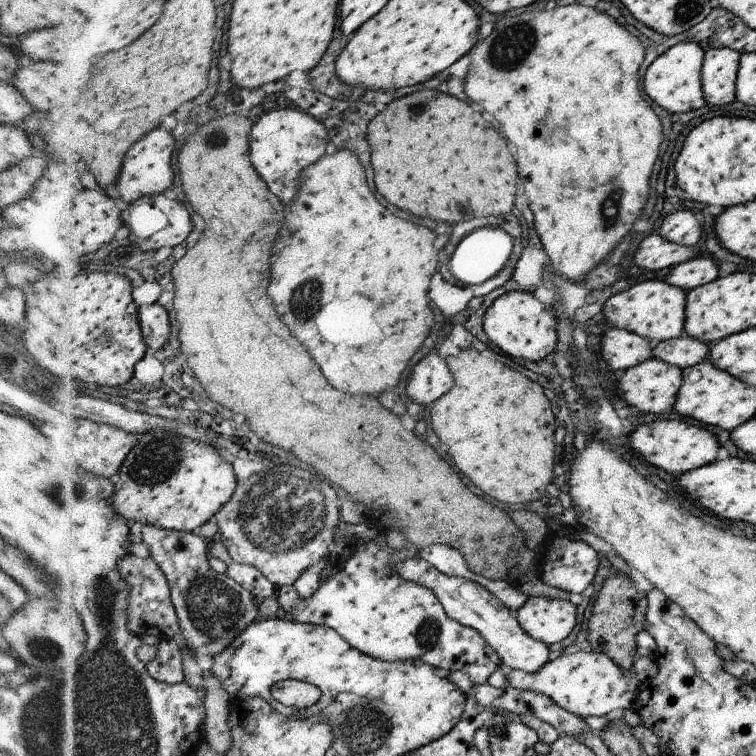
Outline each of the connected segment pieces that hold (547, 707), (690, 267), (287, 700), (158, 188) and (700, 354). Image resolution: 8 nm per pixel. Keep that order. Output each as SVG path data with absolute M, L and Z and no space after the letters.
M487 682L475 686L476 700L482 707L508 710L514 714L534 714L554 727L560 735L581 735L594 732L589 724L578 715L569 713L551 698L535 692L518 690L512 686L494 688Z
M698 258L687 260L673 266L661 275L663 280L672 286L680 287L685 292L698 289L715 281L718 276L719 266L716 266L710 258Z
M288 679L274 685L275 697L286 706L310 708L321 695L321 690L312 683L300 679Z
M158 128L146 138L142 138L130 150L128 160L123 166L121 177L114 187L113 192L122 194L123 197L132 204L155 196L164 194L174 186L176 172L174 172L174 154L176 154L176 138L172 132Z
M685 332L678 338L659 342L651 350L652 356L682 370L699 365L709 353L710 344L700 342Z

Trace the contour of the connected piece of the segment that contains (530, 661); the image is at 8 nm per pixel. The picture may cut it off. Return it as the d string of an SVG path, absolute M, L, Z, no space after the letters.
M416 556L408 559L403 565L399 565L396 570L401 577L432 589L450 618L479 631L487 639L488 644L499 654L503 666L533 673L538 672L549 661L549 646L534 640L519 625L517 619L510 614L511 610L480 583L462 577L449 577L435 569L429 562Z

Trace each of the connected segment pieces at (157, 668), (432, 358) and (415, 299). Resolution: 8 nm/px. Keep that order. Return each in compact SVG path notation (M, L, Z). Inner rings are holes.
M163 638L157 657L147 664L150 674L157 681L175 685L186 680L185 654L179 643L174 638Z
M432 352L414 366L408 380L408 394L410 400L426 407L439 400L454 384L446 358L441 358L438 352Z
M338 149L334 154L324 155L312 166L304 169L299 184L301 185L299 195L296 195L296 198L290 202L290 208L288 208L288 222L296 222L300 226L296 226L295 233L286 236L286 240L282 242L282 244L286 244L283 252L276 250L276 254L273 256L274 277L270 288L271 297L277 303L284 322L291 326L292 332L300 340L304 340L310 346L312 358L316 358L316 362L320 362L320 368L324 370L328 382L332 382L334 388L344 390L344 392L352 392L352 394L380 394L382 390L392 388L400 382L400 378L408 366L408 360L418 352L418 348L422 346L422 340L428 336L428 332L434 324L434 314L426 302L426 288L430 284L430 278L436 272L436 266L438 266L438 252L434 250L436 236L426 226L418 226L410 220L398 218L386 206L382 206L368 186L368 176L364 172L364 166L360 164L358 156L348 149Z

